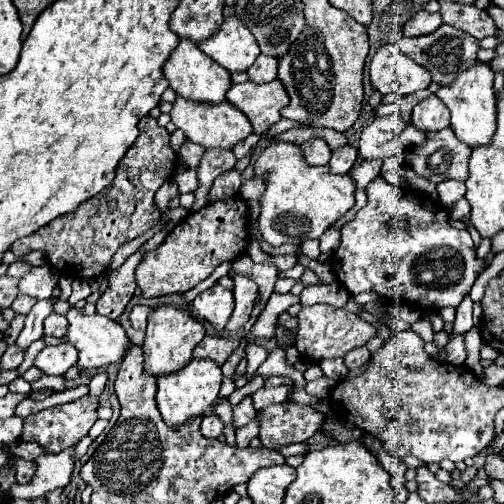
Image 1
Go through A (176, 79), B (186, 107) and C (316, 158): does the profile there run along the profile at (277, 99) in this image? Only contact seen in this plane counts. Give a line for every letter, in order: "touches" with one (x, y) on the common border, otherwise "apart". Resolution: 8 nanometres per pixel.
A: touches (227, 91)
B: touches (241, 112)
C: apart

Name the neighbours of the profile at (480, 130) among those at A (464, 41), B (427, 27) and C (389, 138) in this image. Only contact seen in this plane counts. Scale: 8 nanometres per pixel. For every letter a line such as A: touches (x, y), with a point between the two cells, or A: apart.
A: touches (459, 73)
B: apart
C: apart

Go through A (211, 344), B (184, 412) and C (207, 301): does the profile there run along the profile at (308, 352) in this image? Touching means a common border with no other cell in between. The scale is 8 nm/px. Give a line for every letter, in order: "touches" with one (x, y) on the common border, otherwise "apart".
A: apart
B: apart
C: apart

